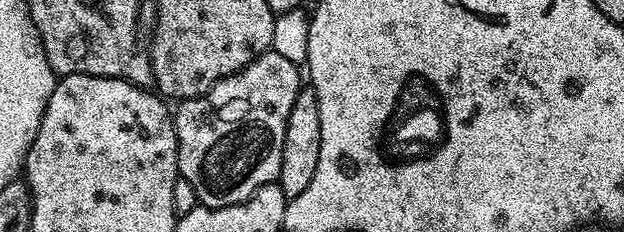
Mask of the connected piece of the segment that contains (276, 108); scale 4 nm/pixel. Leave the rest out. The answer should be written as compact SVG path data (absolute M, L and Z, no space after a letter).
M271 49L228 75L211 87L205 95L183 100L175 108L176 148L179 178L190 181L197 200L205 207L229 207L249 199L258 188L280 178L282 141L286 137L286 121L302 86L302 71L297 64Z

